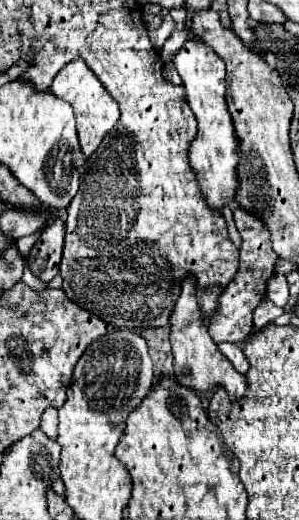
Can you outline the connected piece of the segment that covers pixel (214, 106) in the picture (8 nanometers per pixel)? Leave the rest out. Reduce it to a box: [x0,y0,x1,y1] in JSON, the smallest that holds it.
[173,38,239,208]

